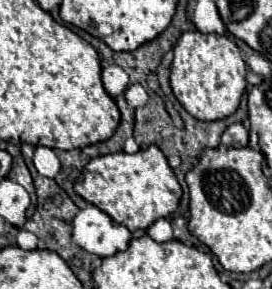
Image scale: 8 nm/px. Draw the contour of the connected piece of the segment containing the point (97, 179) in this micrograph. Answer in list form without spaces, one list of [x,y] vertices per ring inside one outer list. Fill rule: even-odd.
[[[157,146],[139,150],[137,154],[107,154],[93,158],[75,182],[75,192],[107,212],[115,222],[127,226],[131,232],[147,230],[155,220],[171,216],[179,208],[183,190]]]

